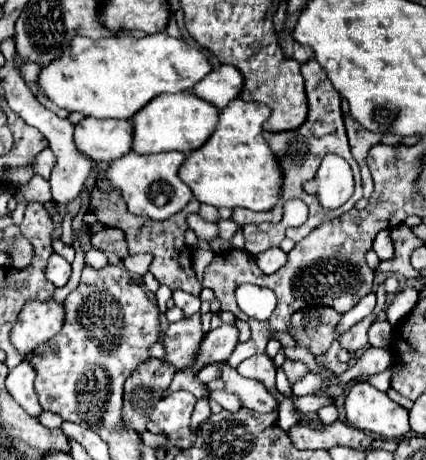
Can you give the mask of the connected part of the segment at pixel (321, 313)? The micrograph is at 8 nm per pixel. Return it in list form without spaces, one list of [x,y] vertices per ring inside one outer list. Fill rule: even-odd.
[[[327,305],[305,307],[293,313],[289,333],[297,345],[307,347],[315,357],[323,355],[335,341],[335,331],[341,321],[341,313]]]

